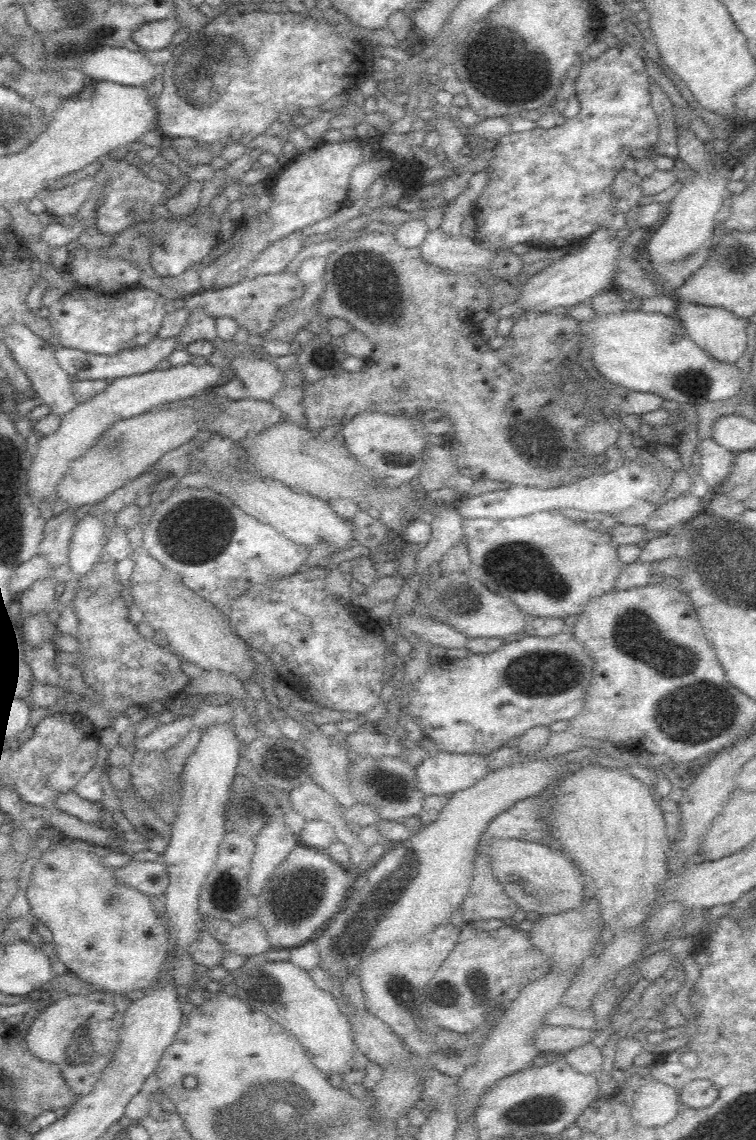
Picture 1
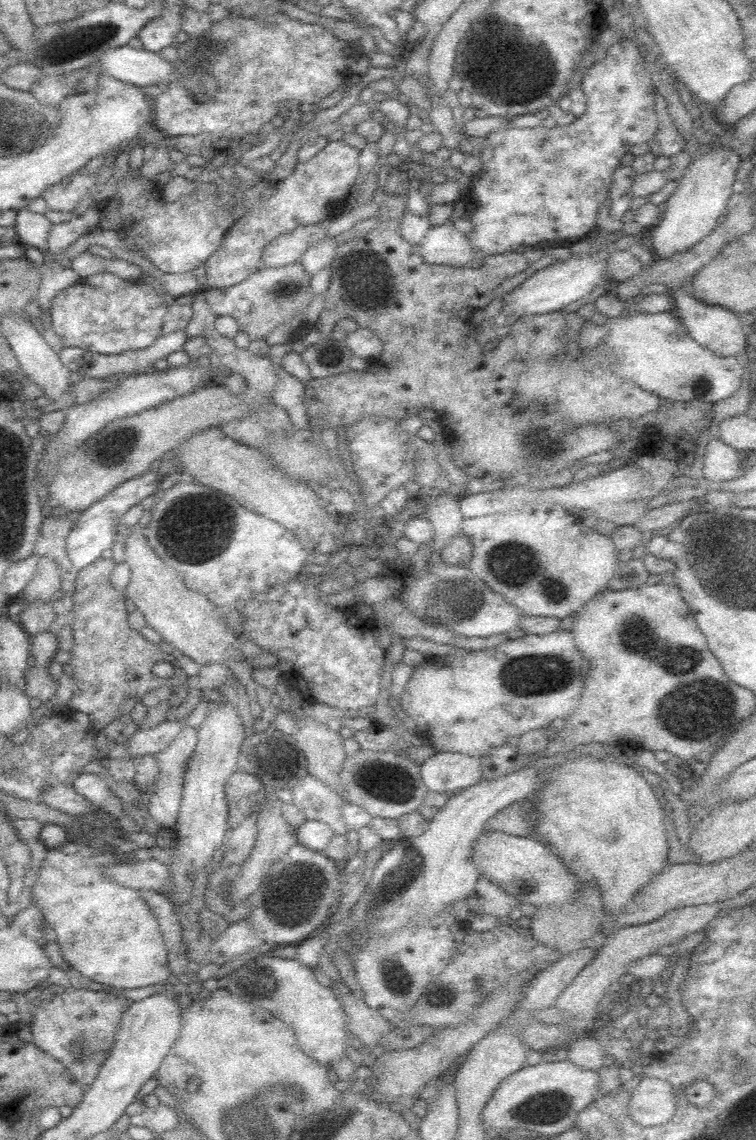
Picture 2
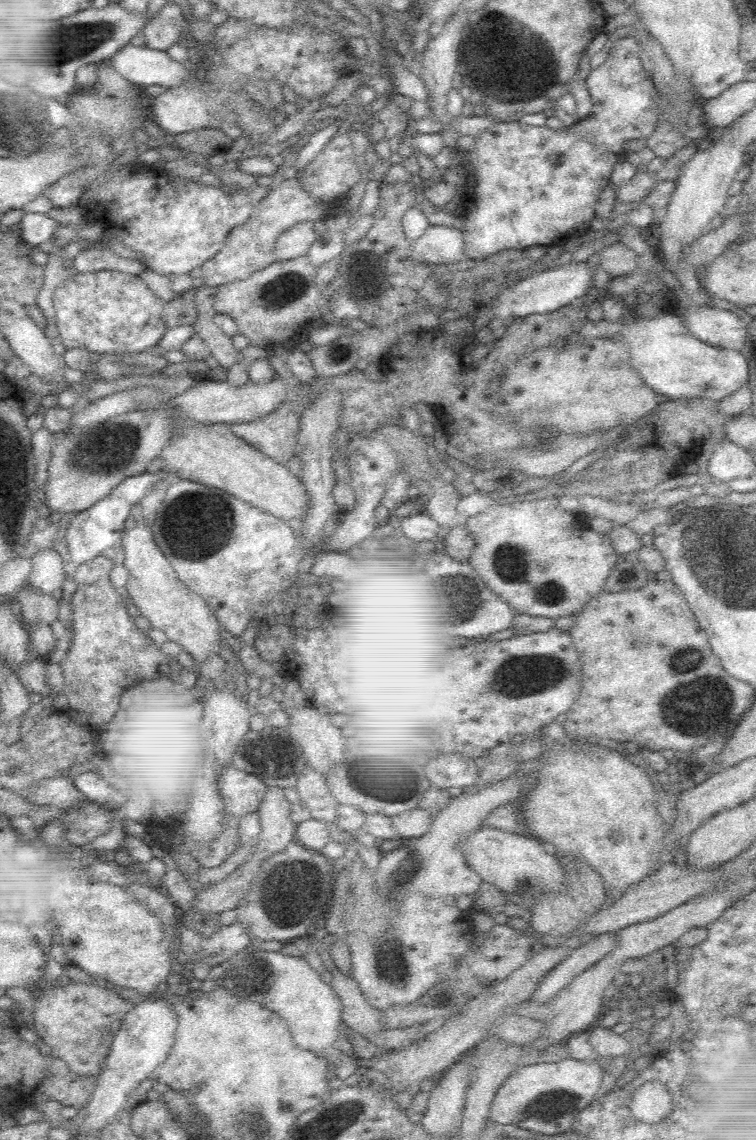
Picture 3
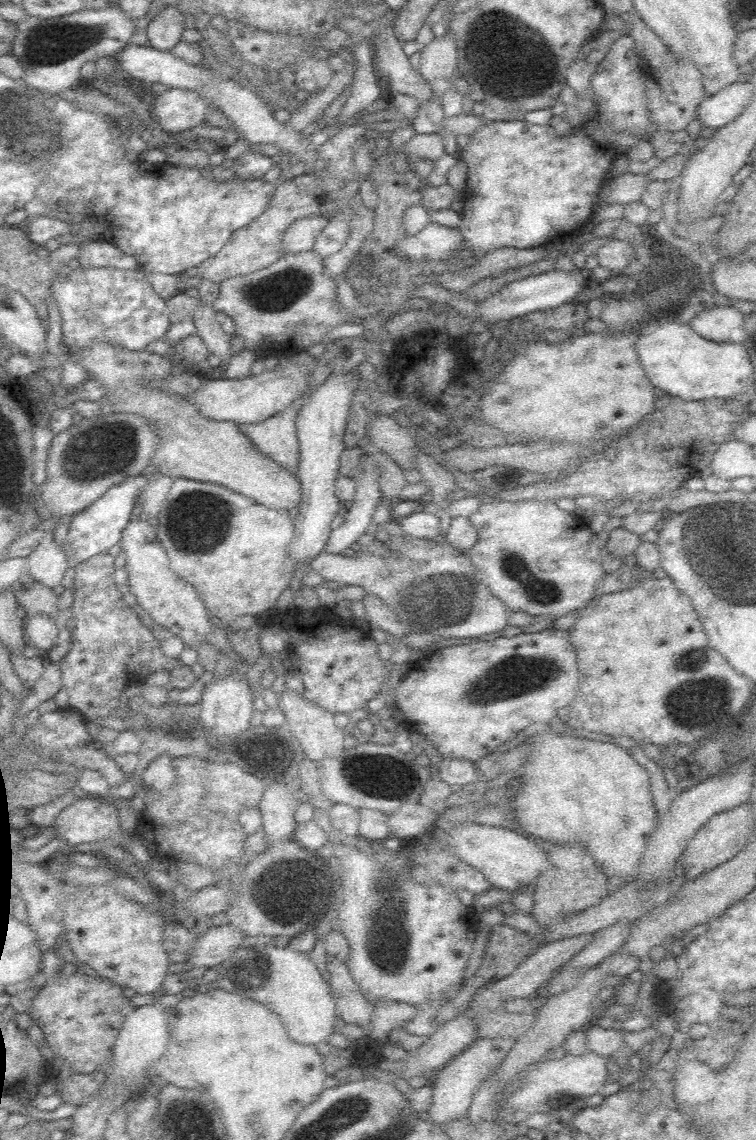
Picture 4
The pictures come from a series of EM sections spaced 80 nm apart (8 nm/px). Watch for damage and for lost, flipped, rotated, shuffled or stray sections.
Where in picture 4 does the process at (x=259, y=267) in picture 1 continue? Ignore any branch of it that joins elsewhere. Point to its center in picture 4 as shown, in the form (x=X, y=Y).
(x=301, y=237)

